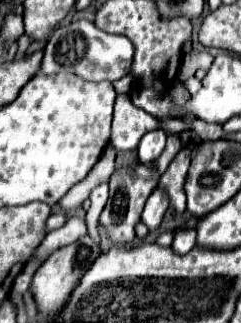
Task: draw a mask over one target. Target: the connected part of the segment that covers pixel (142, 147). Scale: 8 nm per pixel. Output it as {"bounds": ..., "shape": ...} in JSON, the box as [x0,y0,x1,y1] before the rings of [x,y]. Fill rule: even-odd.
{"bounds":[137,131,165,163],"shape":[[[149,131],[147,135],[143,135],[139,147],[137,147],[137,153],[139,153],[139,159],[141,163],[149,163],[149,161],[155,161],[163,149],[165,149],[165,131]]]}

